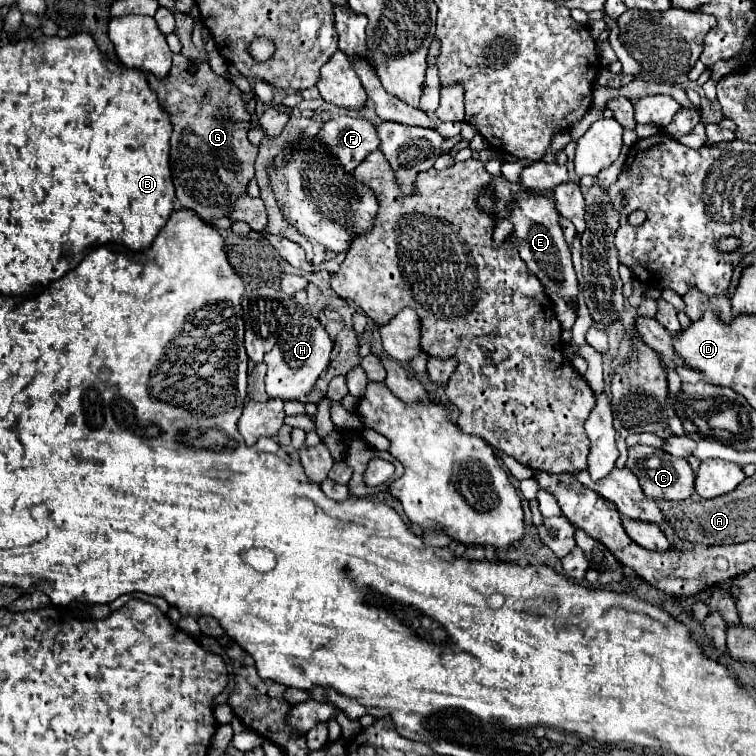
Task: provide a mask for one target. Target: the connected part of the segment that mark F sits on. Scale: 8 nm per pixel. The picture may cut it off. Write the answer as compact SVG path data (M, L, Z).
M335 117L323 125L319 137L347 171L353 171L379 147L377 127L363 117Z

